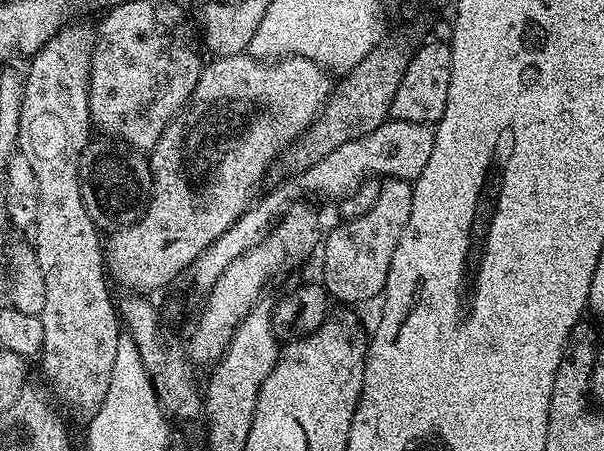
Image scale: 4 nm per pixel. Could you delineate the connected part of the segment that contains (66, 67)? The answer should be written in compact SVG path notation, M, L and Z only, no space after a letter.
M68 24L57 32L35 53L35 57L26 63L25 77L23 80L23 99L21 100L21 128L19 129L18 153L29 160L29 165L33 167L33 176L37 176L37 196L39 197L39 207L37 208L37 220L33 227L35 234L35 244L33 251L35 260L40 266L41 276L45 280L45 306L39 314L41 324L44 325L44 344L41 351L43 358L43 374L47 377L49 385L55 389L55 394L63 402L68 402L75 410L87 410L93 412L105 400L105 392L109 392L109 380L113 380L113 360L117 356L117 340L121 333L121 319L117 313L116 299L111 299L111 292L107 288L108 277L105 275L105 246L101 241L101 231L89 220L89 212L85 212L85 204L81 200L81 188L79 187L79 157L87 143L92 141L93 127L91 124L91 57L95 51L95 34L87 26L75 26Z

